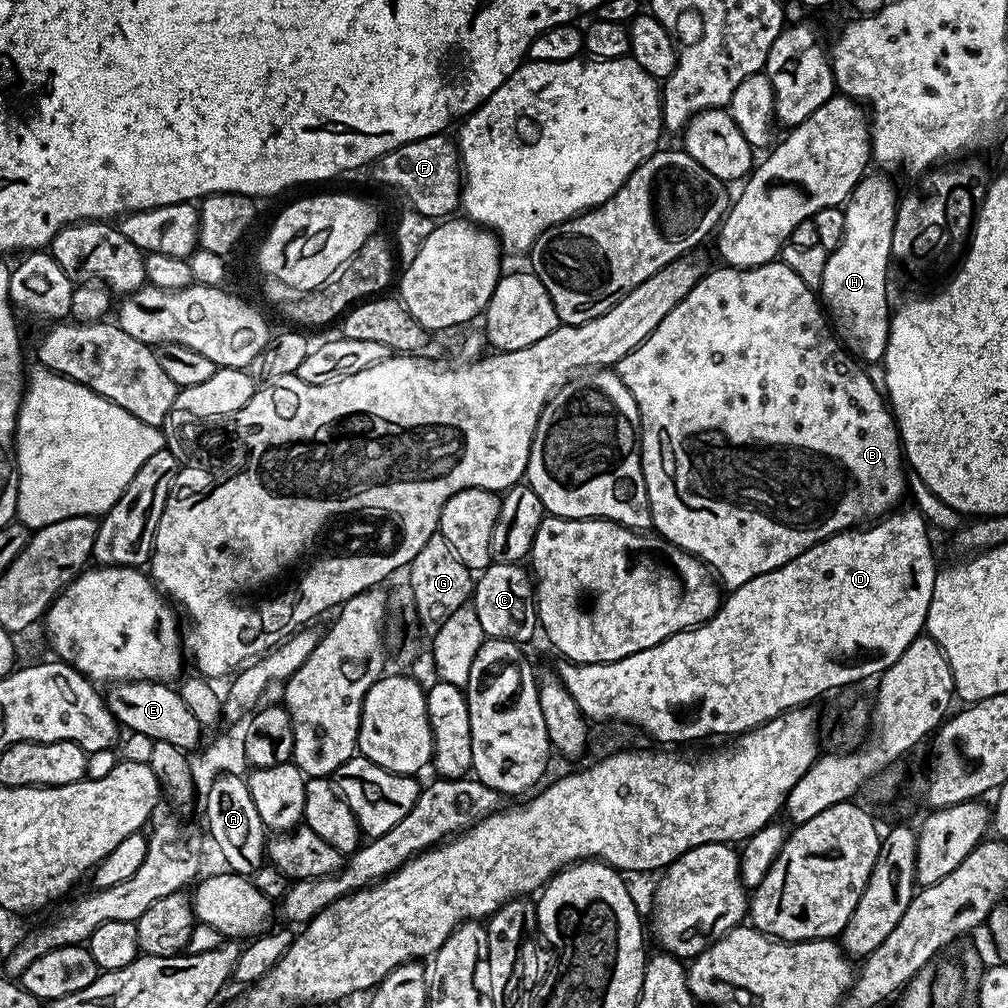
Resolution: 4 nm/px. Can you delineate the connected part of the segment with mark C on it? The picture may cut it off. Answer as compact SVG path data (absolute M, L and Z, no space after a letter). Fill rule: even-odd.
M523 563L489 564L475 577L470 603L487 639L509 640L524 646L538 632L536 585L531 571Z

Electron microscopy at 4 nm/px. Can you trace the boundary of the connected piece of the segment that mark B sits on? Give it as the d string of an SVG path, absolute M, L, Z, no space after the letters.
M779 259L753 268L719 267L714 269L713 272L712 269L705 271L704 277L696 283L694 290L690 290L690 294L686 294L686 298L682 298L682 302L678 302L678 306L674 306L674 310L670 310L670 314L666 314L666 318L662 318L662 322L658 322L658 326L637 348L630 350L630 354L626 354L626 358L622 358L619 364L615 365L614 371L622 378L626 390L630 390L630 394L634 394L634 402L638 406L638 414L640 415L640 461L642 462L642 474L646 478L648 505L652 511L652 528L663 536L665 540L669 540L674 546L681 548L683 552L689 552L691 556L697 556L701 562L712 569L713 573L718 577L719 583L725 589L731 590L742 586L742 582L750 582L750 578L758 578L758 574L766 574L770 570L782 567L786 562L798 558L798 554L802 554L810 546L814 546L834 534L849 531L863 525L865 522L875 521L877 518L893 511L901 503L899 500L903 496L905 499L906 496L906 464L902 459L900 434L896 430L892 410L888 407L877 381L875 384L860 369L863 367L849 355L844 345L836 339L836 334L830 327L830 321L821 301L818 299L817 293L808 288L806 282L802 282L802 278L798 278L798 274L794 274L794 270L790 270L790 266L786 266Z

